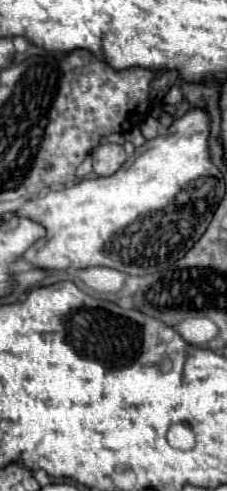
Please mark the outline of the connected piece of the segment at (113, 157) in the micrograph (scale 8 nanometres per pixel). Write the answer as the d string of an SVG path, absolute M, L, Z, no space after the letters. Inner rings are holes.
M104 143L92 151L92 163L96 175L112 175L116 173L126 161L126 151L122 145Z

